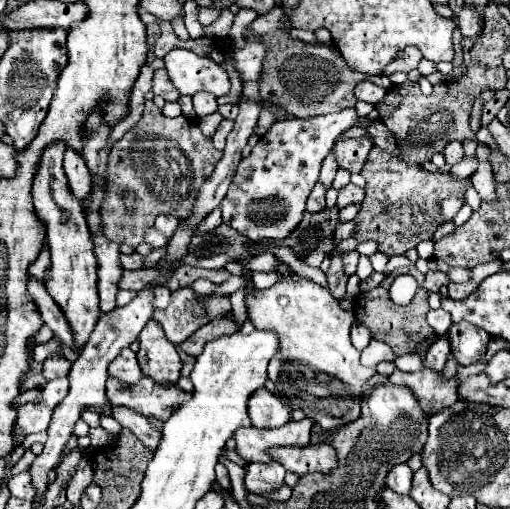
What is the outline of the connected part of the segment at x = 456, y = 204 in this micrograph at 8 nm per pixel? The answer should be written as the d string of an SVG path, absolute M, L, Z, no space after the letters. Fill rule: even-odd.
M453 194L453 196L447 198L447 200L443 200L443 202L441 202L441 216L443 216L443 222L451 222L463 204L465 204L463 198L459 198L457 194Z

